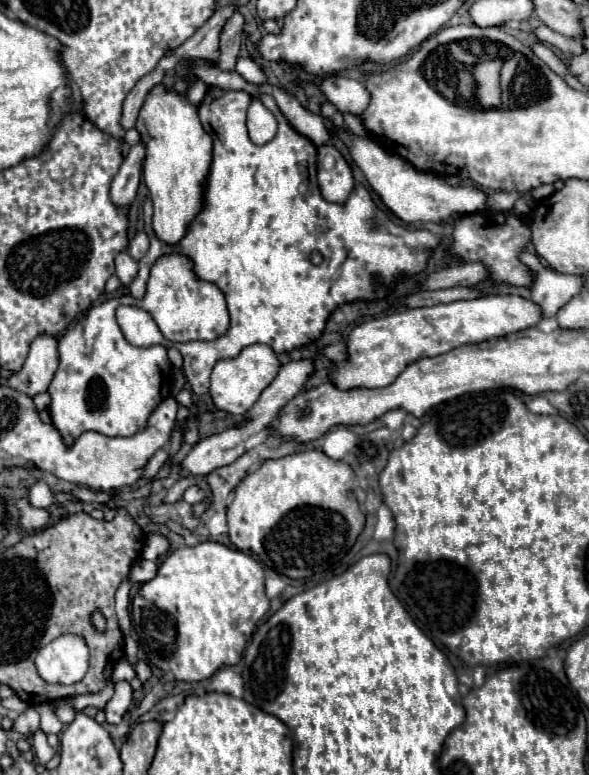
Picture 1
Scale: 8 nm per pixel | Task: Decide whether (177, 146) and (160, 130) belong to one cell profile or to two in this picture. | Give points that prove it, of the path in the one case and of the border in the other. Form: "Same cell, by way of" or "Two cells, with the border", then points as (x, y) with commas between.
Same cell, by way of (172, 135)

